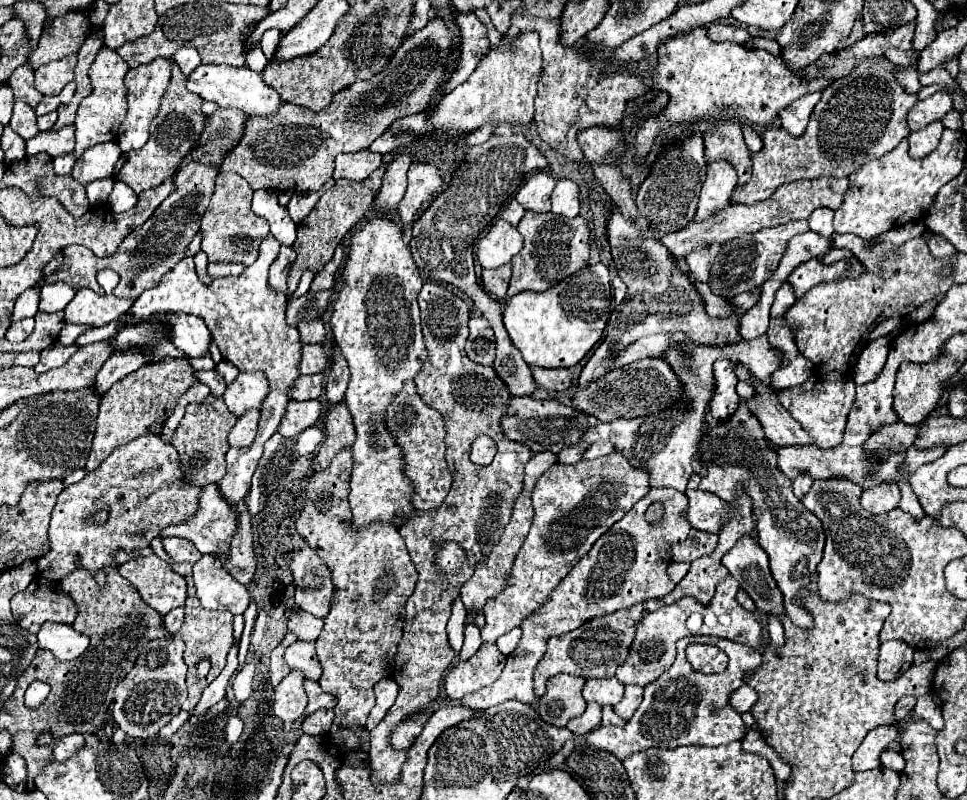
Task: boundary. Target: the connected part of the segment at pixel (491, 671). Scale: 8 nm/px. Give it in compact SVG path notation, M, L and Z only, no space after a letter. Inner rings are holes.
M483 643L479 651L465 663L457 663L443 677L445 693L449 699L461 699L467 693L475 693L481 687L491 685L505 667L505 655L495 643Z

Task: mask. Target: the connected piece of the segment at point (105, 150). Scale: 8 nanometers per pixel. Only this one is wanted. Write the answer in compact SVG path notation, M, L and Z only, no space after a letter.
M117 141L99 143L97 147L89 147L83 151L81 159L75 159L73 165L73 179L81 185L87 185L97 179L105 179L113 175L113 167L121 157L121 149Z

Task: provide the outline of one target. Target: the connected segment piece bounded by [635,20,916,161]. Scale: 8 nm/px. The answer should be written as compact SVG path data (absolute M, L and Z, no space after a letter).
M913 20L889 33L867 35L849 51L841 51L837 55L823 55L801 75L793 73L781 57L775 57L763 49L745 49L737 43L713 43L709 41L705 27L697 27L683 35L667 39L659 47L659 65L653 73L653 83L669 93L669 105L665 107L665 113L659 119L647 119L637 131L637 159L643 161L659 133L667 131L671 125L691 125L699 119L721 119L725 115L741 117L761 127L771 125L783 107L787 107L801 95L823 91L829 83L833 83L839 75L845 75L859 61L869 57L883 57L885 47L913 49L915 27L916 20Z

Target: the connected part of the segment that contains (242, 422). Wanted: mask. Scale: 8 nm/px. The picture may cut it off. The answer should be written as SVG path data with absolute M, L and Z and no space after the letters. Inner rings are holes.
M247 411L245 415L241 415L235 423L235 427L229 431L229 445L231 447L247 447L249 443L253 443L255 435L257 435L257 421L259 421L259 411Z

